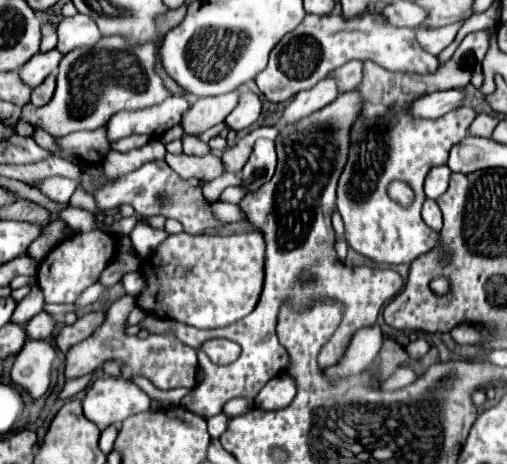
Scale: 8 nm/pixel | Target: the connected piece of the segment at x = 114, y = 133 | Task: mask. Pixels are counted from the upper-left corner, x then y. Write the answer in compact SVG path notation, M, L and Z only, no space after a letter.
M182 95L168 97L168 101L140 109L140 111L120 111L112 115L106 125L108 141L118 141L120 137L128 137L132 133L144 133L148 137L158 137L174 125L180 125L182 115L188 111L188 101Z

